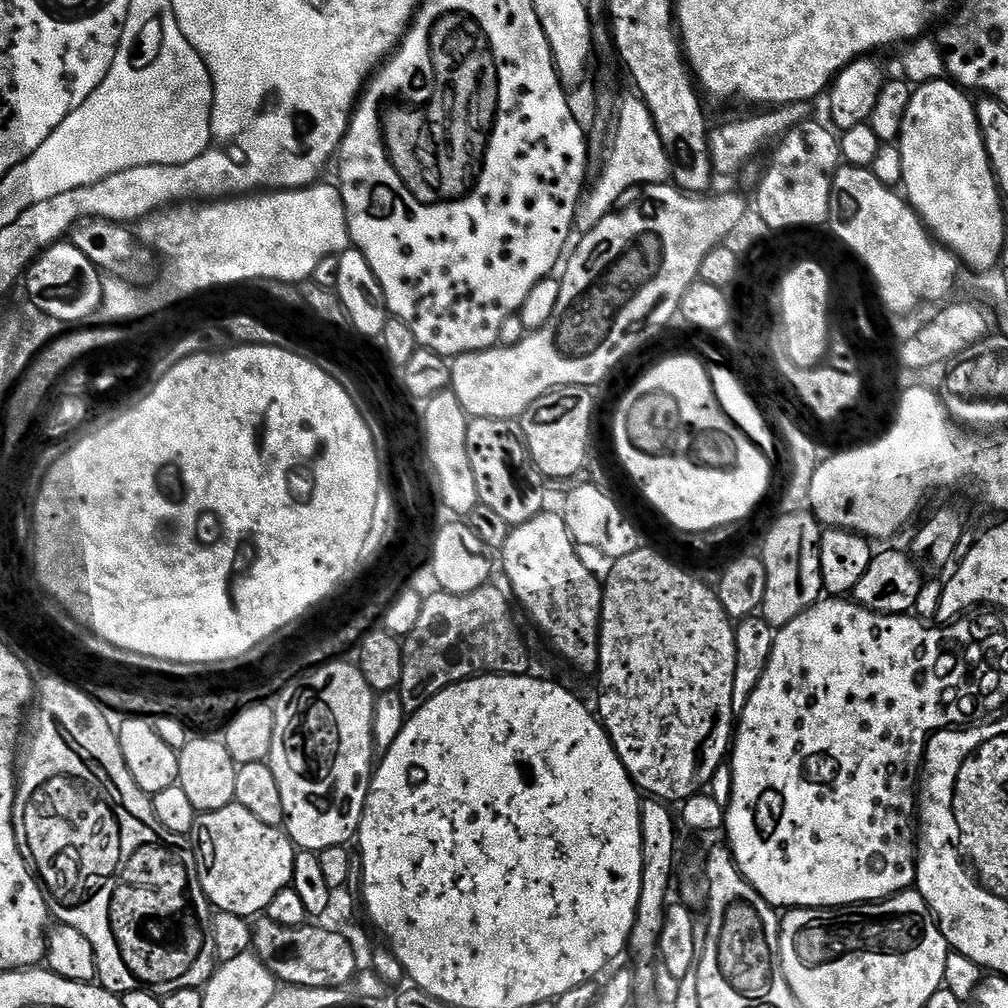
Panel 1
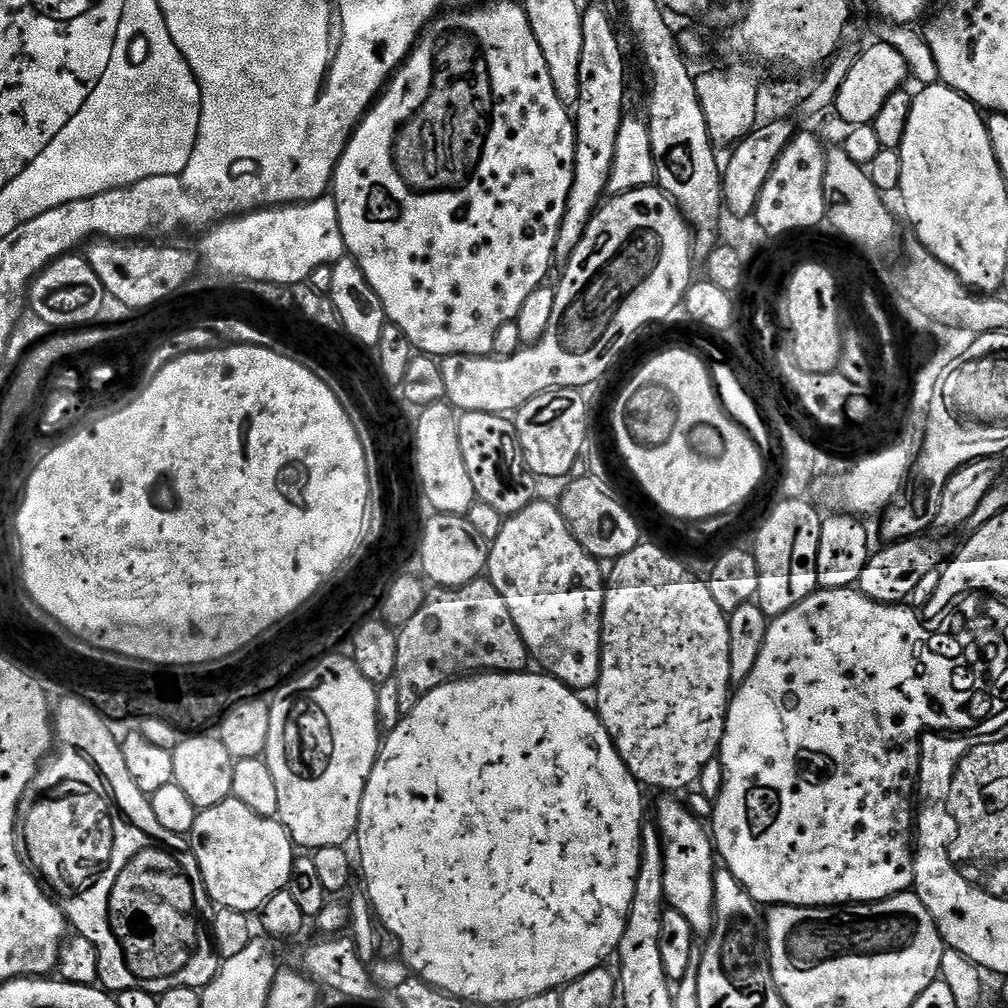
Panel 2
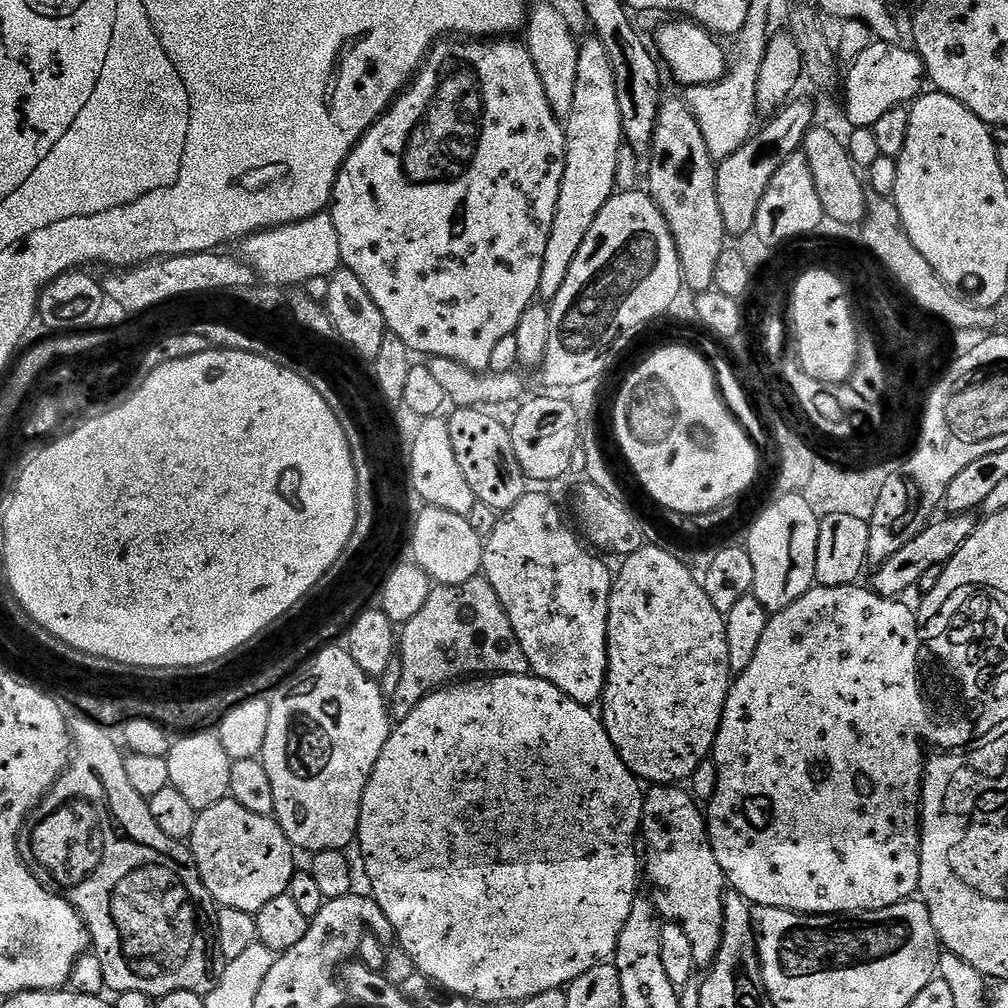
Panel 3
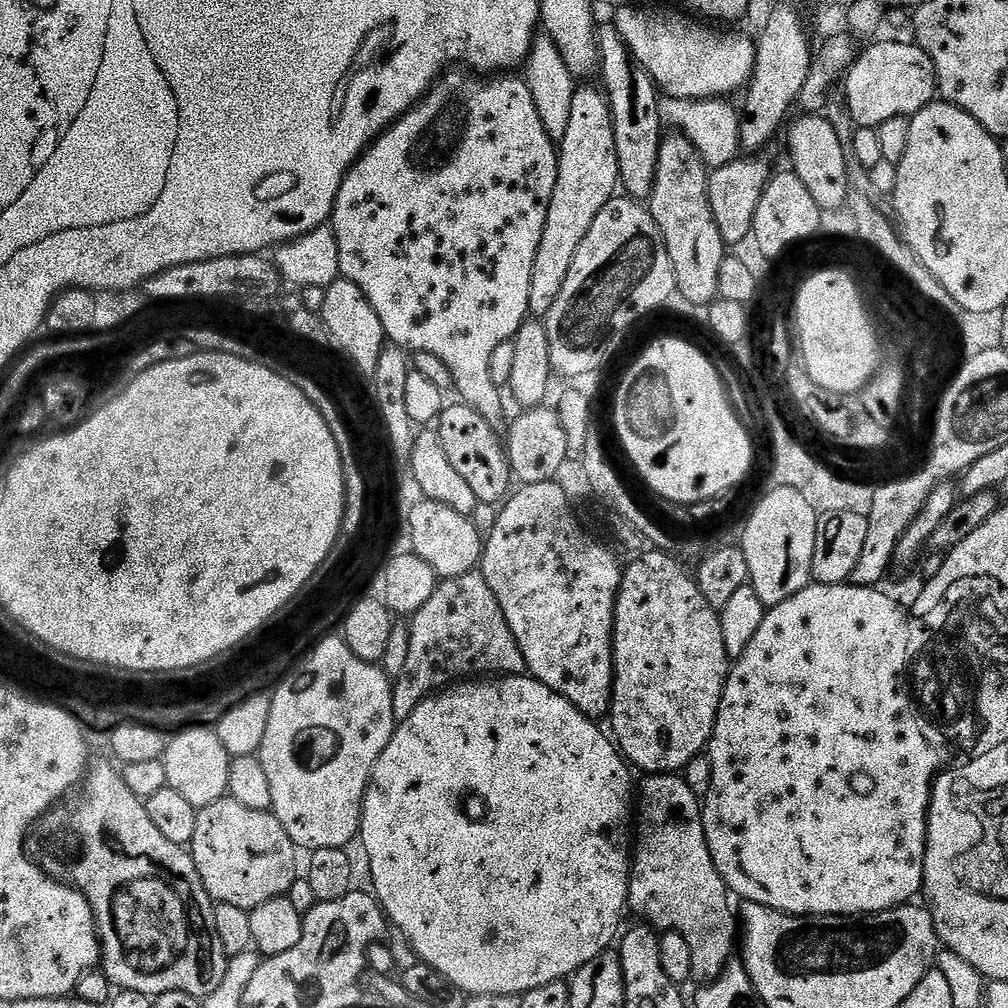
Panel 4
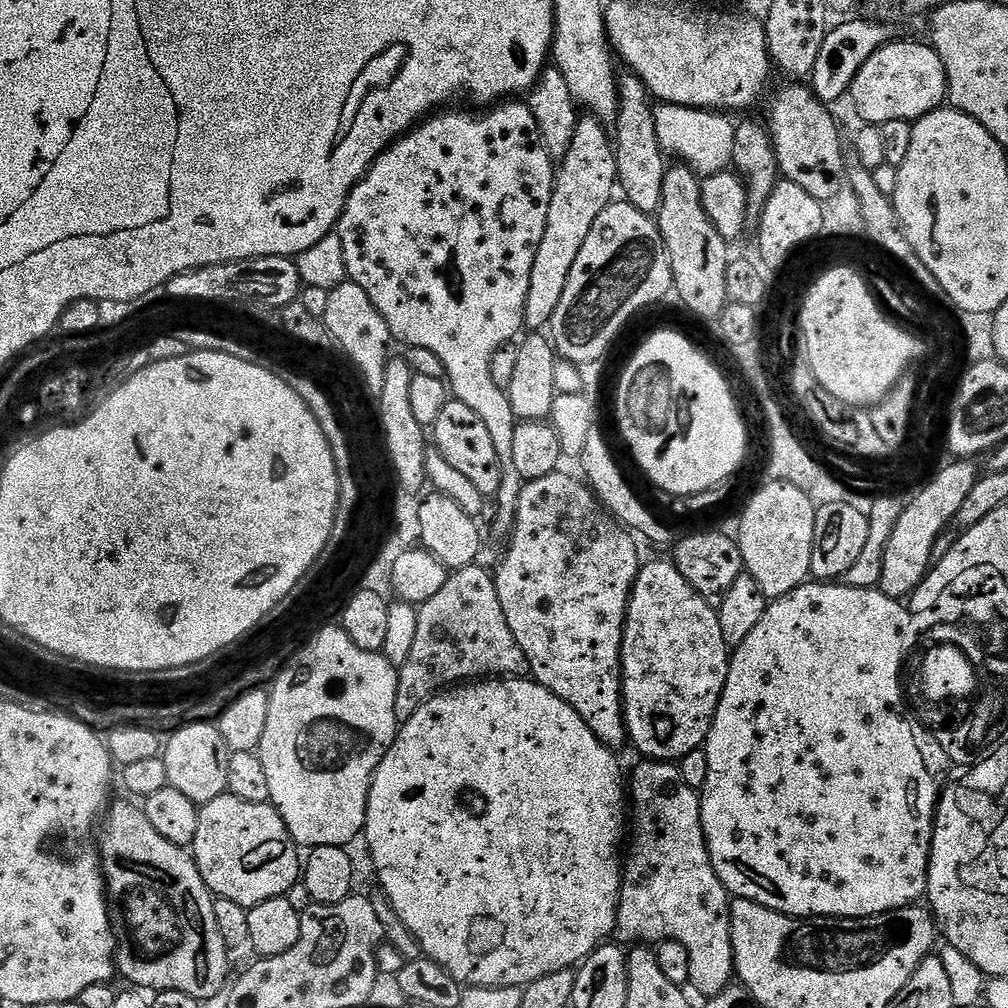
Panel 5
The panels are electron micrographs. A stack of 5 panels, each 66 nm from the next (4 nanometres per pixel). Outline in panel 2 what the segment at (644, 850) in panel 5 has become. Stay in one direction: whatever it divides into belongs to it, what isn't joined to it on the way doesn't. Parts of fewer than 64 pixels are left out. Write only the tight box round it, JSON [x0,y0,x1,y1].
[654,798,718,938]

